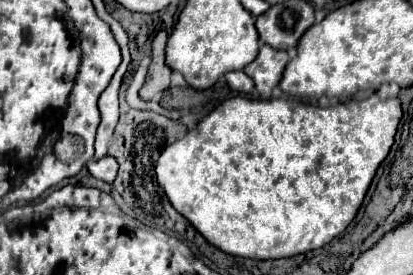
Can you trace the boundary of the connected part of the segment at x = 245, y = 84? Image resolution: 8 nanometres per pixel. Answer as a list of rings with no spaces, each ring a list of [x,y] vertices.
[[[243,70],[227,72],[227,74],[225,74],[225,80],[227,80],[227,84],[229,84],[233,90],[237,90],[237,92],[249,94],[249,92],[253,90],[253,80],[251,80]]]

